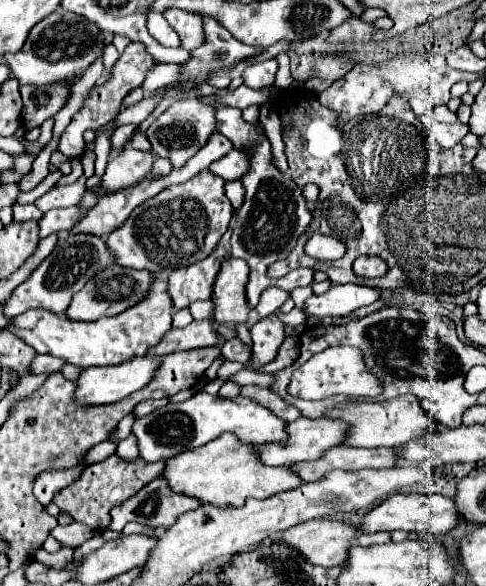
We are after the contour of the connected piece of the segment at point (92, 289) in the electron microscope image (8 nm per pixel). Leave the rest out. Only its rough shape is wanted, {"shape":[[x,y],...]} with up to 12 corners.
{"shape":[[110,266],[72,296],[66,316],[116,316],[144,298],[152,272]]}

